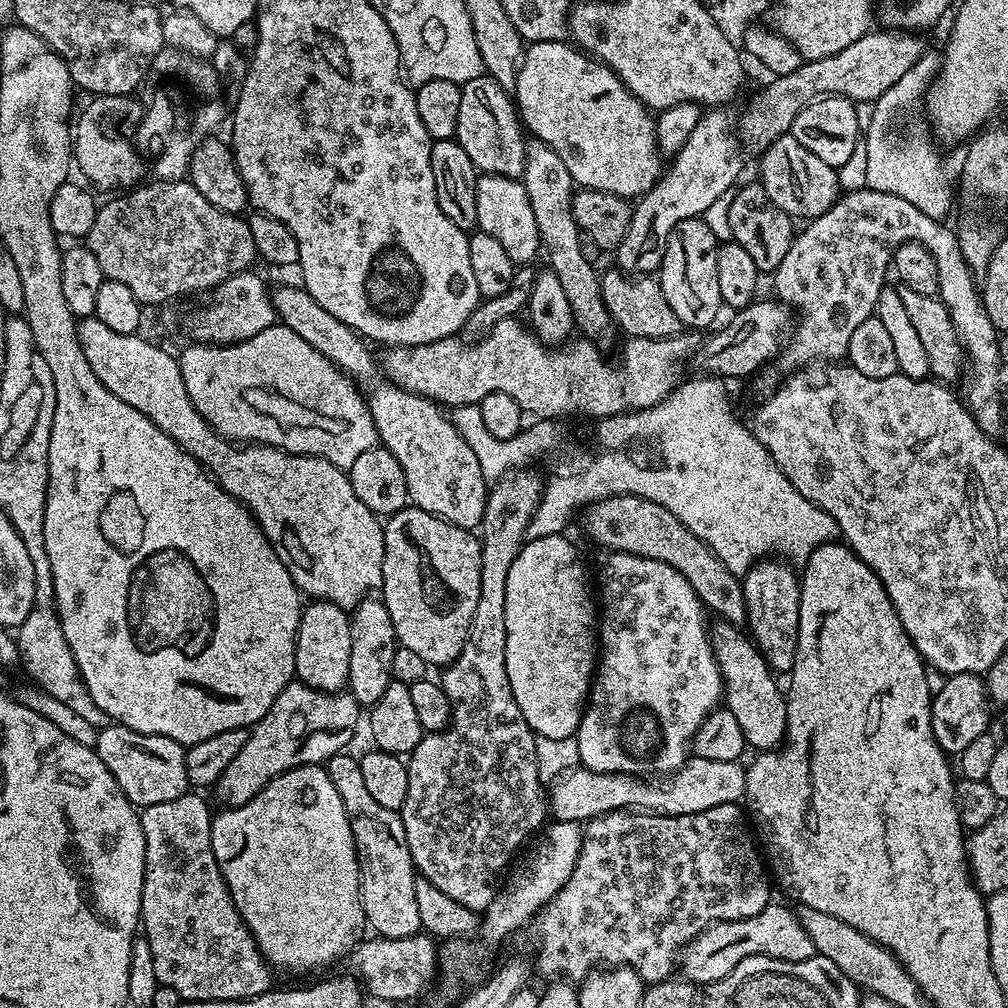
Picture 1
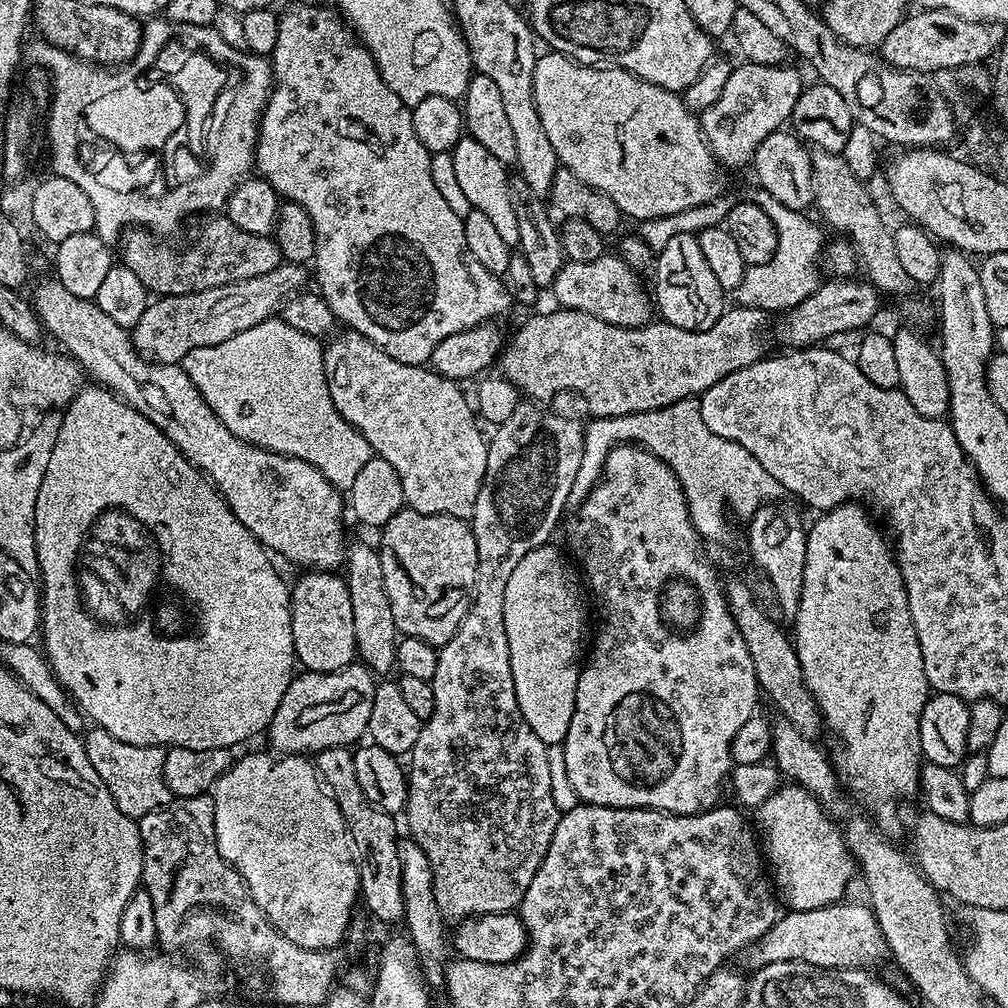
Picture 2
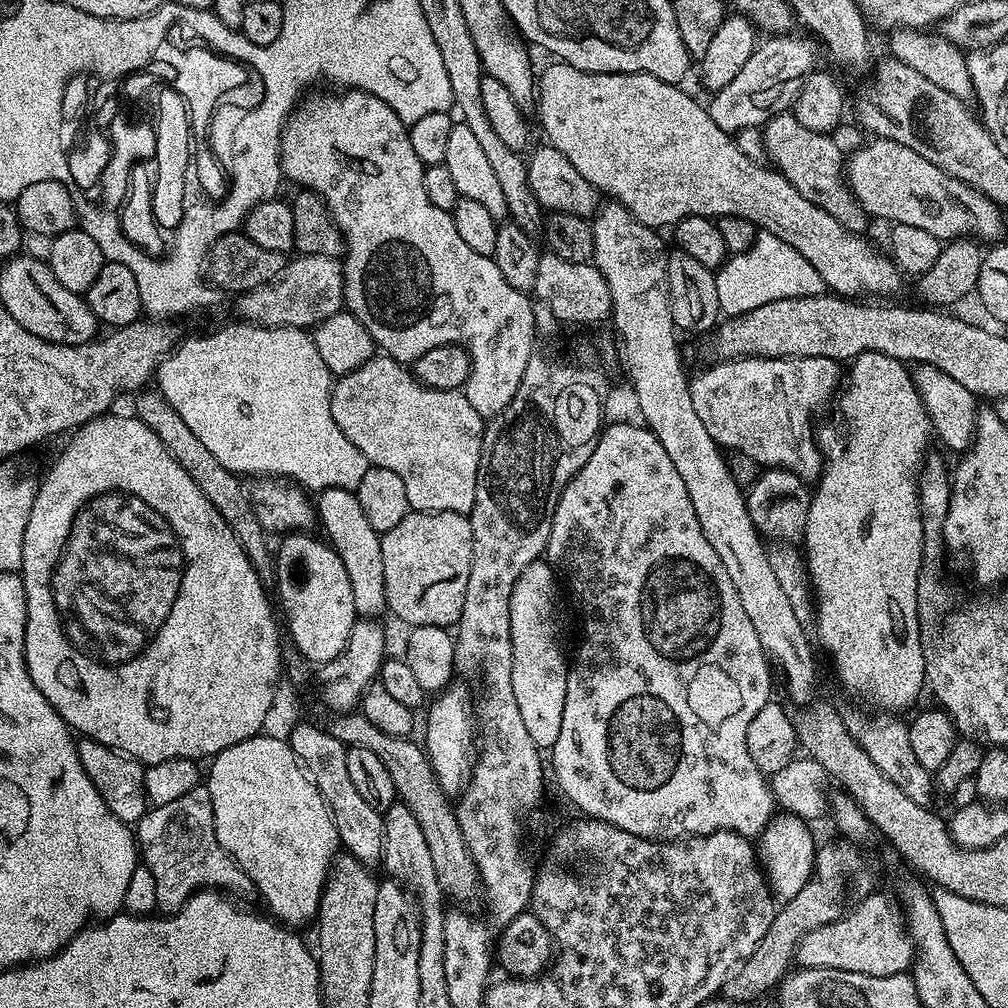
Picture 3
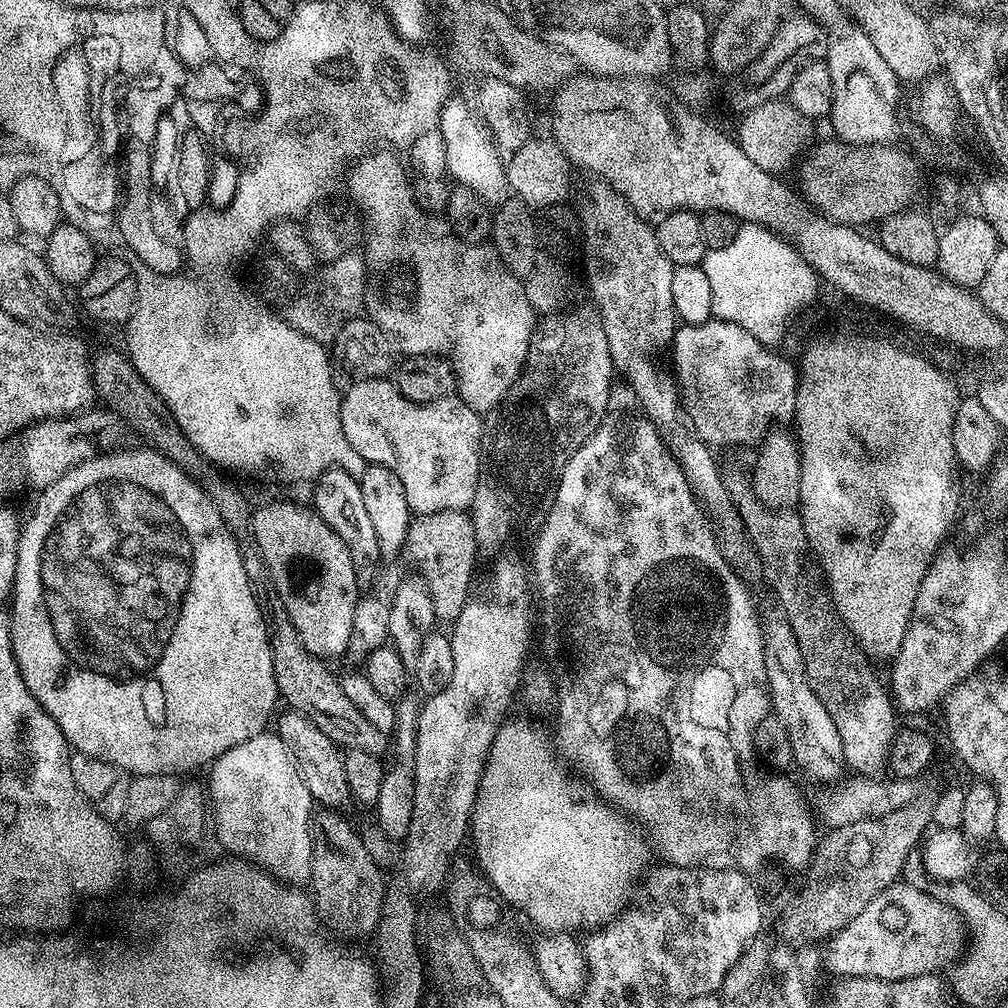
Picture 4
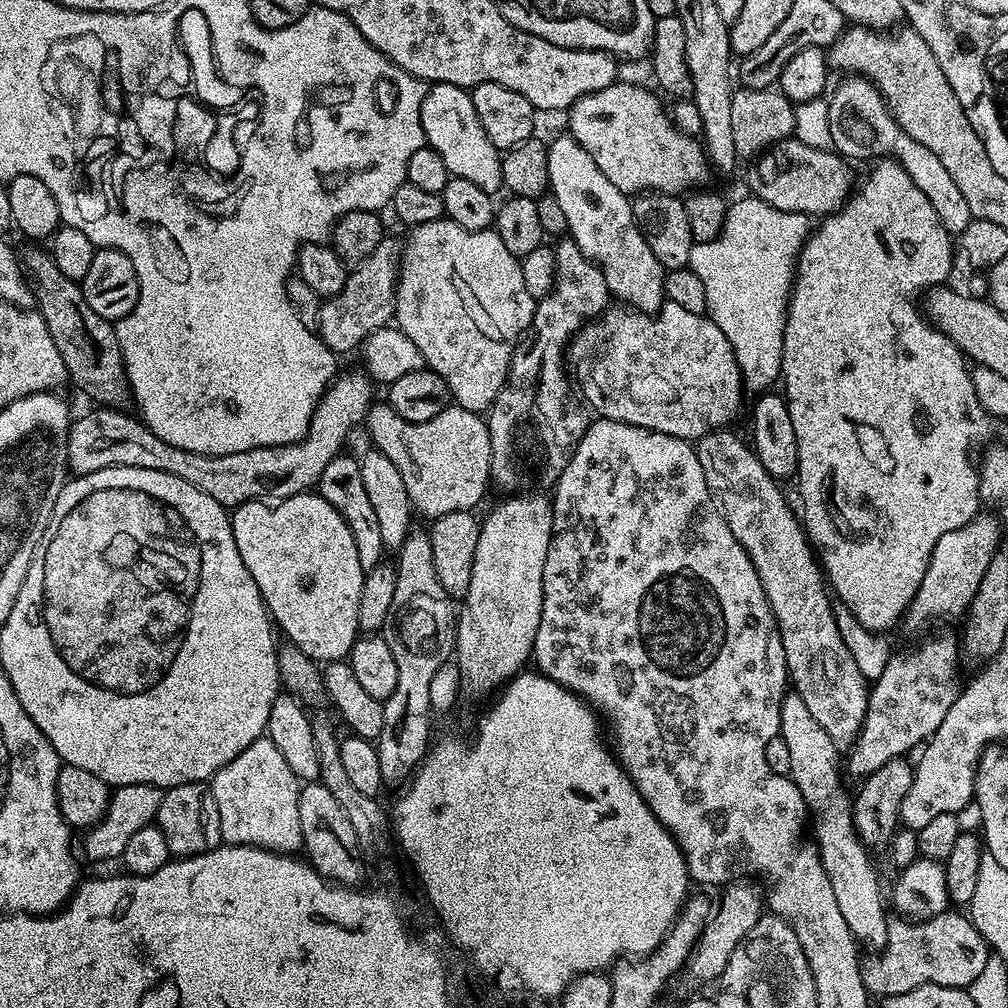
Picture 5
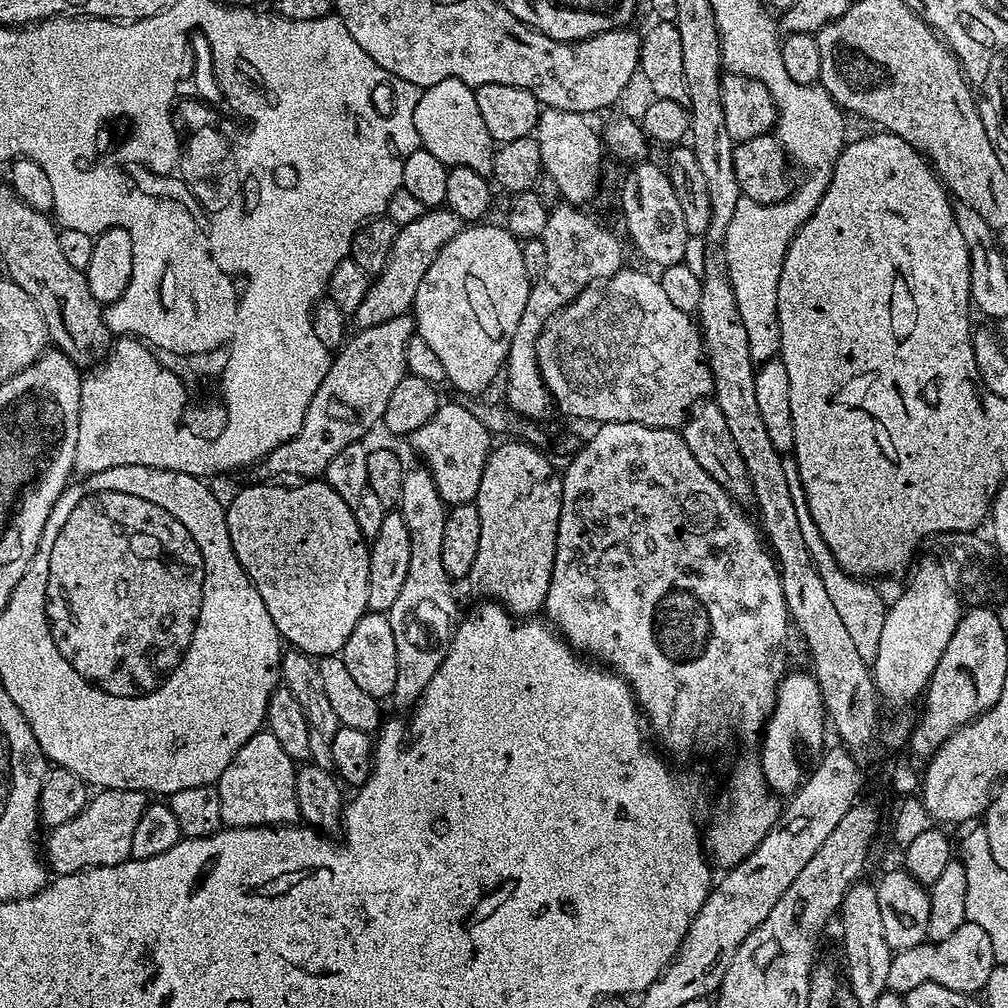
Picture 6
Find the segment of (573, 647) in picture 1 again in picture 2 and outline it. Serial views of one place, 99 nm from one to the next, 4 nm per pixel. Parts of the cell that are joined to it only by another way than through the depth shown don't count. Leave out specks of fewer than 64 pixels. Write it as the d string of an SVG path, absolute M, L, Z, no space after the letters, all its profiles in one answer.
M549 542L530 550L514 574L510 574L510 582L506 582L506 638L510 642L510 666L514 674L514 690L518 698L518 706L534 734L542 738L549 746L563 745L566 734L570 730L570 718L576 709L578 680L582 667L584 648L584 604L580 601L580 588L564 561L565 553Z

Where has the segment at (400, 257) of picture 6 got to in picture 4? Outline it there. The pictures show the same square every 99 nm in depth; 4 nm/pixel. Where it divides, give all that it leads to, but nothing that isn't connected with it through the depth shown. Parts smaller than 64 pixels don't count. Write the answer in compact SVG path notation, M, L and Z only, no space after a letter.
M359 251L325 263L282 308L282 319L294 330L314 338L325 346L335 345L346 322L357 319L365 311L364 295L368 289L369 266Z

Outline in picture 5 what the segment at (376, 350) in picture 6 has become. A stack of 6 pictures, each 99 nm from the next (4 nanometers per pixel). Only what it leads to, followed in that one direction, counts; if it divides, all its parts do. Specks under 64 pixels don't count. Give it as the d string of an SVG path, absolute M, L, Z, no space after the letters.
M363 370L343 372L341 371L333 379L328 389L324 391L323 396L320 397L312 415L312 422L308 426L308 433L301 440L295 440L292 444L279 444L273 448L251 448L250 450L242 450L234 454L222 454L221 456L194 454L190 450L170 446L170 442L162 442L162 438L158 438L158 434L151 432L142 420L135 415L132 415L133 417L127 416L127 411L96 406L91 409L93 412L88 412L85 416L78 417L77 420L75 417L69 423L68 445L66 446L69 469L76 476L85 476L103 468L118 468L121 466L162 470L166 474L174 474L174 478L182 478L186 482L190 482L190 486L202 490L202 494L210 494L210 498L214 498L214 502L218 502L222 507L229 510L234 510L238 505L251 500L268 502L297 496L315 489L319 485L322 470L326 470L326 466L330 466L333 458L345 451L344 443L347 442L348 435L359 424L361 427L365 423L368 410L374 403L374 397L372 397L374 381L372 377Z

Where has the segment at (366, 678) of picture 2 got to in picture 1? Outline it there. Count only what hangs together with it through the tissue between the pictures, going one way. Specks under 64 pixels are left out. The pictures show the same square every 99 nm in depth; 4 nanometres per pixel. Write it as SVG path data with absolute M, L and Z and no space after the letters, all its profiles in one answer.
M299 682L287 684L274 698L274 706L249 731L246 746L238 750L234 762L222 770L214 792L228 796L232 806L250 802L282 773L307 764L323 765L331 756L341 755L359 724L361 727L362 706L347 691L319 692Z

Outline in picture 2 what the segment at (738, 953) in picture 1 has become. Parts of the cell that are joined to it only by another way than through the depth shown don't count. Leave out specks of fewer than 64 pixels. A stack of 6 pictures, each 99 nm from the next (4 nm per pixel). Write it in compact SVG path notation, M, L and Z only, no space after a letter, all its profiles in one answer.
M867 903L831 904L829 908L815 908L801 912L785 911L764 936L761 936L756 948L757 965L770 962L802 962L815 968L844 970L856 968L859 964L868 964L880 960L888 952L882 930L876 916Z

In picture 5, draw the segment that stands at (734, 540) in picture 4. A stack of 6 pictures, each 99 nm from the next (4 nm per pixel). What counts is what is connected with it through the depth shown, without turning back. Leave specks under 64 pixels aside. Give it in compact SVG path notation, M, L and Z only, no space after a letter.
M563 134L556 141L548 144L548 188L554 198L558 198L558 206L562 206L562 214L566 214L568 223L567 235L576 243L578 250L586 258L593 260L600 267L606 278L606 286L613 297L616 296L621 305L636 308L639 312L656 312L665 303L664 277L666 269L654 258L654 250L646 246L646 238L636 225L632 213L632 200L602 170L598 170L598 162L582 150L582 146L570 134Z

